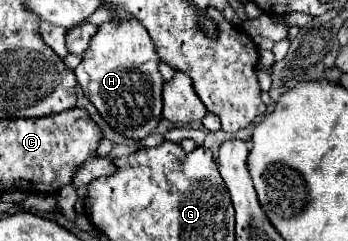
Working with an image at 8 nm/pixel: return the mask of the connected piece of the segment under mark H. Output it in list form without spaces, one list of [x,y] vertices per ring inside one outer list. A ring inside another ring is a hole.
[[[129,19],[125,23],[107,21],[99,27],[83,53],[83,59],[75,69],[75,77],[85,97],[97,107],[99,115],[113,131],[127,139],[143,139],[157,129],[161,119],[163,77],[157,71],[159,63],[155,45],[151,43],[147,29],[137,19]]]

